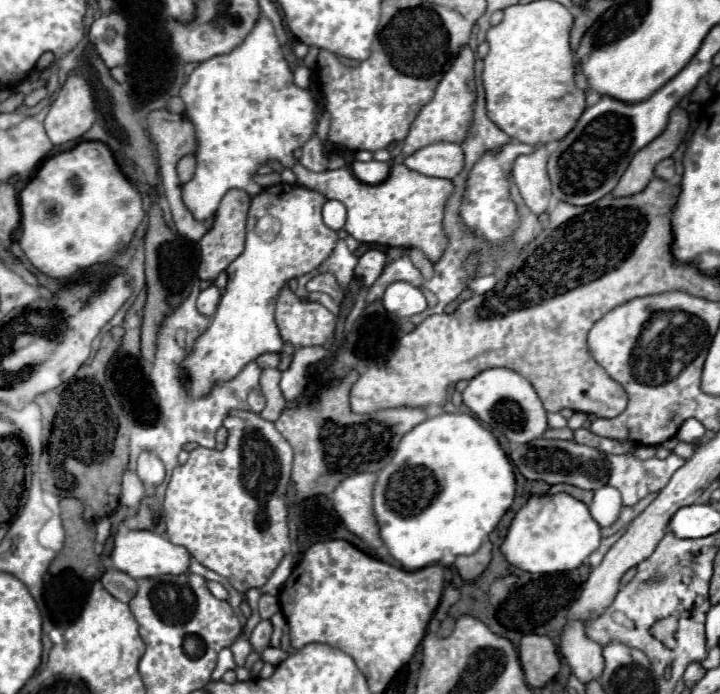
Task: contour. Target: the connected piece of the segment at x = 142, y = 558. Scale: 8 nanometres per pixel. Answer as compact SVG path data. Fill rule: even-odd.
M120 530L114 536L114 550L110 552L110 562L114 568L126 572L132 578L150 578L162 574L184 574L190 564L190 554L186 548L168 542L164 536L150 530Z

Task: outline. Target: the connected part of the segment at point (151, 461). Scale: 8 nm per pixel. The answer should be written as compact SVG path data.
M144 450L140 456L138 456L138 476L140 480L146 484L146 486L154 486L154 484L160 484L164 480L164 464L162 460L154 454L154 452L148 452Z

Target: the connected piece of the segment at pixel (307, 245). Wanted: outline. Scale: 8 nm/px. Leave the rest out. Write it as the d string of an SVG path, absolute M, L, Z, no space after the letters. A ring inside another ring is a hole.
M298 184L268 186L252 198L244 252L226 268L228 286L212 324L196 340L192 354L184 360L192 396L204 396L218 380L234 378L248 362L262 354L282 352L284 342L274 322L278 294L290 280L316 270L334 252L338 242L338 232L328 228L322 220L324 204L324 194ZM262 220L270 224L268 228L272 232L258 232L258 226L264 224Z

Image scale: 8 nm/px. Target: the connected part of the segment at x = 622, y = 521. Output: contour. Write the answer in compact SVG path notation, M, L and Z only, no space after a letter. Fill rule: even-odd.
M652 493L642 499L634 507L623 507L618 520L611 527L602 529L602 538L613 535L614 531L627 526L636 516L638 516L638 514L640 514L647 507L648 504L650 504L650 502L652 502L652 500L656 498L656 496L657 493Z

